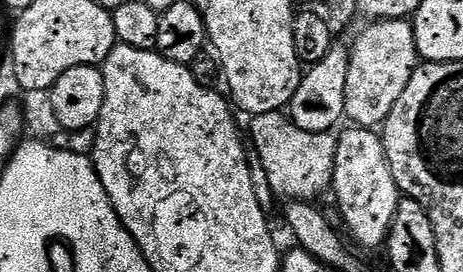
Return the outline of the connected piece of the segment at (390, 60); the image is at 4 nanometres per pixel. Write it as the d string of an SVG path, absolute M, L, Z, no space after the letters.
M409 18L379 19L365 24L366 28L349 44L348 85L344 85L345 118L355 127L381 128L392 105L400 101L404 85L412 81L412 73L420 66L416 49L414 25Z

